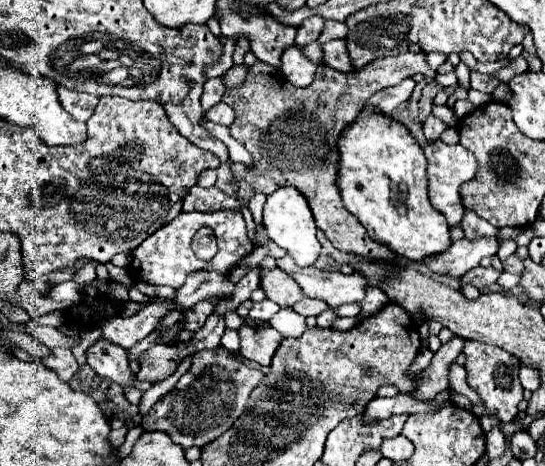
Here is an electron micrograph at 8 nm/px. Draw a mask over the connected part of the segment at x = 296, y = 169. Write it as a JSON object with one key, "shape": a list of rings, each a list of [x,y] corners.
{"shape":[[[395,54],[373,60],[371,64],[353,72],[337,72],[335,68],[319,64],[315,80],[307,88],[295,88],[287,84],[287,80],[283,80],[283,76],[273,70],[275,66],[257,60],[253,66],[249,66],[243,86],[229,88],[221,98],[236,113],[235,122],[229,126],[231,136],[241,144],[247,144],[247,150],[253,156],[253,168],[231,162],[229,166],[233,176],[237,180],[249,182],[255,192],[263,194],[273,194],[273,190],[279,186],[297,188],[307,198],[317,228],[325,232],[335,248],[359,256],[389,262],[395,260],[393,252],[387,246],[383,248],[383,244],[371,240],[361,222],[343,206],[339,190],[335,188],[335,144],[339,132],[351,120],[355,120],[363,102],[375,92],[387,86],[395,86],[417,72],[434,79],[436,72],[425,64],[425,54]]]}

